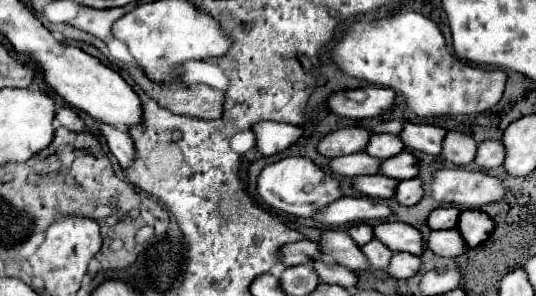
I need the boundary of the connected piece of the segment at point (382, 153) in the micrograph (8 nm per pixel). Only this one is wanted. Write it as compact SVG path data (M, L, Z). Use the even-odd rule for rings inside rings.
M371 134L367 142L367 154L373 154L379 160L387 160L399 152L403 152L403 142L395 134Z

